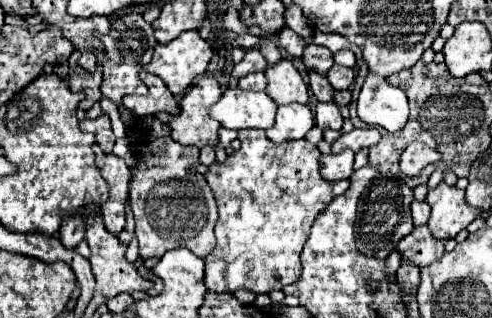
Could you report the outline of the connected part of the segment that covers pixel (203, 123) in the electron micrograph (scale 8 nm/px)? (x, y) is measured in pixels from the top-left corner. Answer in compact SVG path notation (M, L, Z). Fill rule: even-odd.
M209 73L199 77L191 91L181 99L181 113L169 121L171 137L181 145L215 147L221 123L209 117L209 107L223 95L221 85Z

